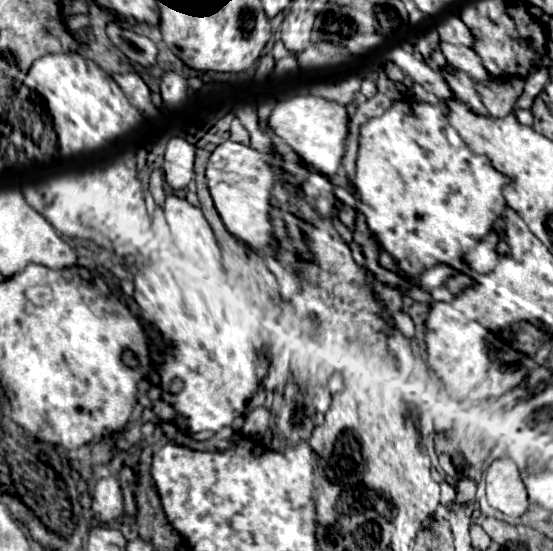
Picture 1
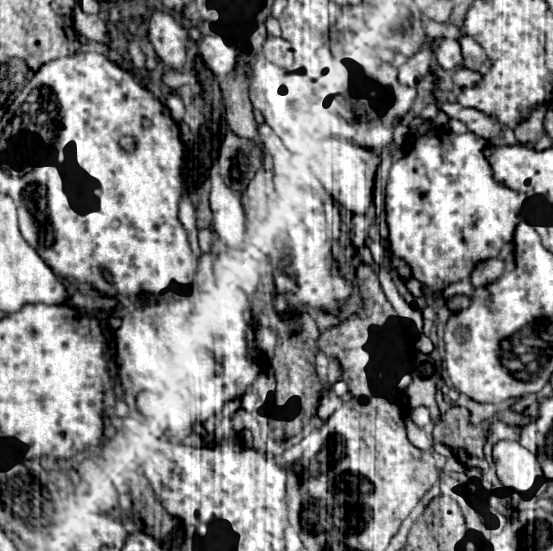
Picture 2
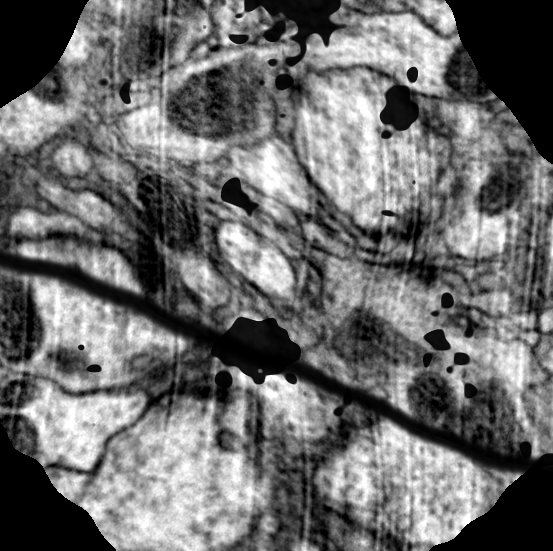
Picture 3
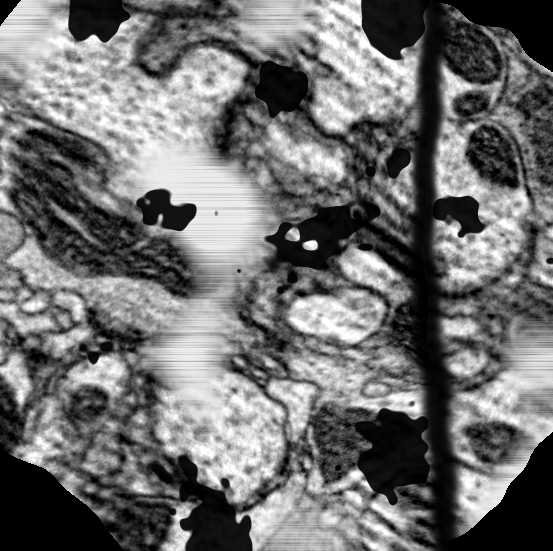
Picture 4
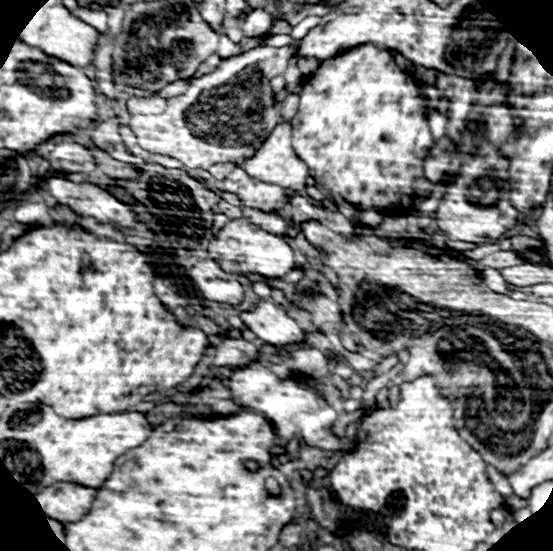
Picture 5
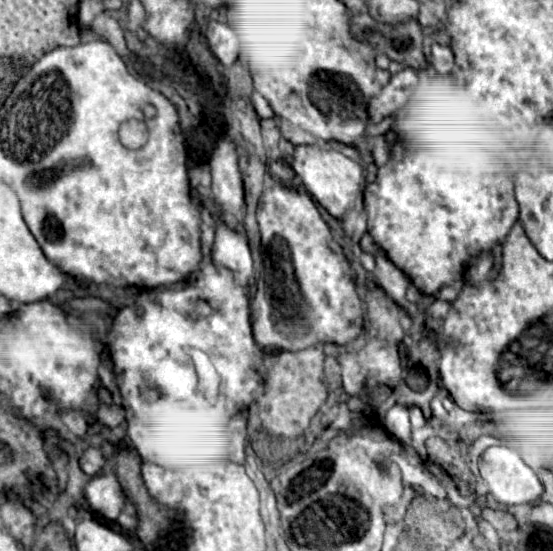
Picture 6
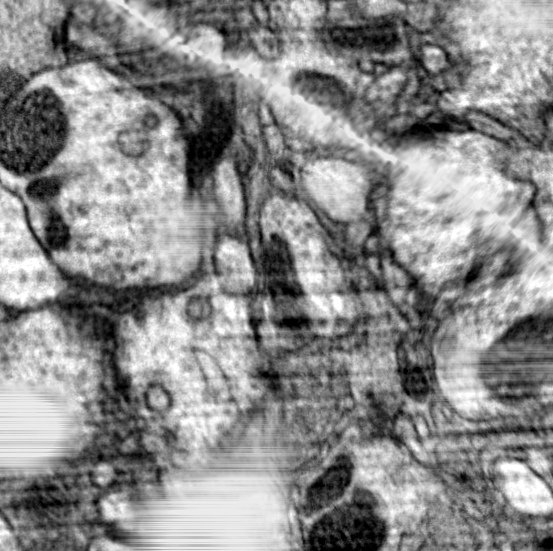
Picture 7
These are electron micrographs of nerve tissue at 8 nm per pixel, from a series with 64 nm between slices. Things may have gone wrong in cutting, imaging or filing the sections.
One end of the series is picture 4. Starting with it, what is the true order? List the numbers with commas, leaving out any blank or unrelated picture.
4, 5, 3, 1, 2, 7, 6

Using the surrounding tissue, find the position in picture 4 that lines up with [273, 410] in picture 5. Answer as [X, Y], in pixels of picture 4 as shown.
[316, 140]

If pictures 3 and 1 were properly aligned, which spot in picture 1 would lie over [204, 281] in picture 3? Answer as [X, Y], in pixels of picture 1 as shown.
[176, 171]

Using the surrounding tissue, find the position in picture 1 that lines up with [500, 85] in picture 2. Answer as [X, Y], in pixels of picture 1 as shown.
[474, 62]

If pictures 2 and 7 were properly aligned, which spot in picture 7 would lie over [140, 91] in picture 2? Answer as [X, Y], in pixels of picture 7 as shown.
[144, 94]

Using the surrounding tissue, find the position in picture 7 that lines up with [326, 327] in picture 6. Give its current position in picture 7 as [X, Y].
[330, 332]

